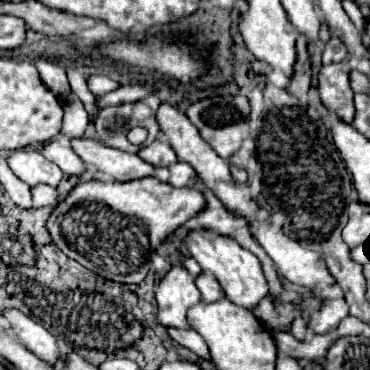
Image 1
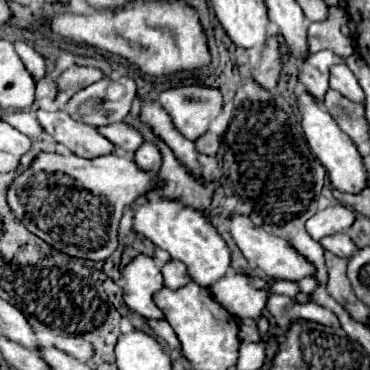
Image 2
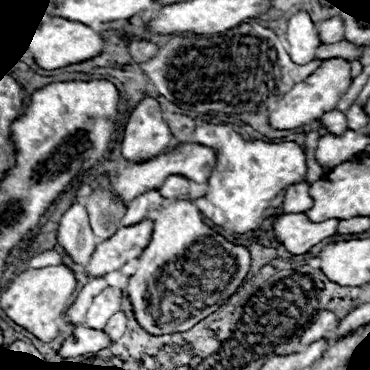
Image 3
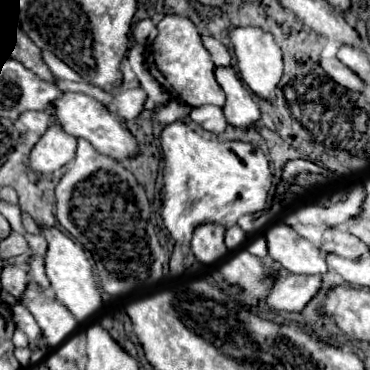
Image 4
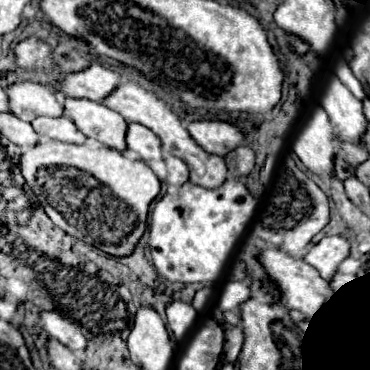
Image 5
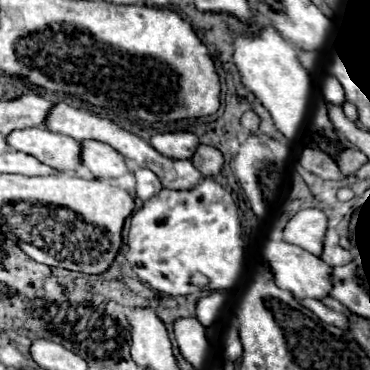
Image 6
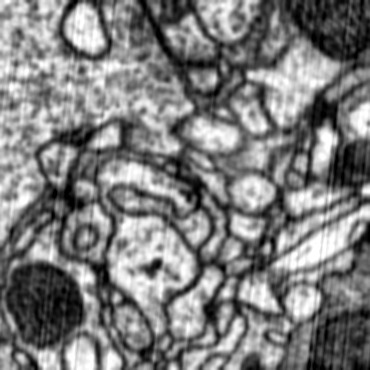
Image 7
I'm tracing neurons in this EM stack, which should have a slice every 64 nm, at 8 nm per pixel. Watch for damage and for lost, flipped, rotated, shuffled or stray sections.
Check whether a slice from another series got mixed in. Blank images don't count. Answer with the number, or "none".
7

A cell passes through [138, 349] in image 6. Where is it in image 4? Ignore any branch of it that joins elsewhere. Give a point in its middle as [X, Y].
[260, 59]

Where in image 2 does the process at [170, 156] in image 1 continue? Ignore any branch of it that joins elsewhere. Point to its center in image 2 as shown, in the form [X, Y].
[126, 140]

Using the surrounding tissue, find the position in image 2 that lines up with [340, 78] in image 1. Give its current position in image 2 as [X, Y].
[317, 68]

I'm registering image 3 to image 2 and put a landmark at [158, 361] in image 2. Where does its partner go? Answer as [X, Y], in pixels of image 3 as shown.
[368, 245]

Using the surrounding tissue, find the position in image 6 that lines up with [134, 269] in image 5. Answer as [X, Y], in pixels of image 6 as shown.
[123, 288]

